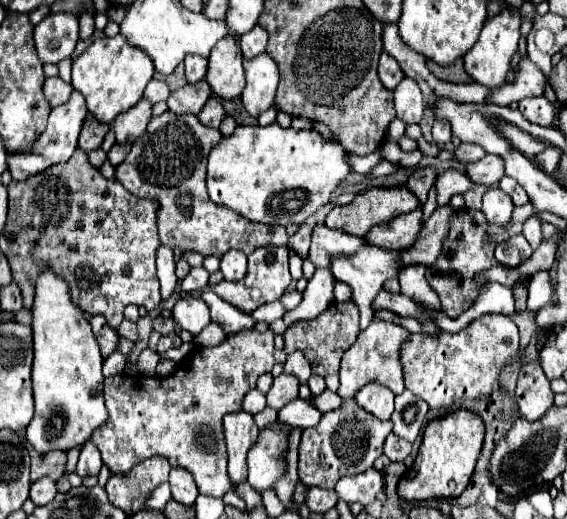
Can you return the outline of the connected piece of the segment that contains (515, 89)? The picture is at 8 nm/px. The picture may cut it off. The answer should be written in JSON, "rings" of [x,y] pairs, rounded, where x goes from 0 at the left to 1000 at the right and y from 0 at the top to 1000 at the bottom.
{"rings":[[[922,114],[919,137],[908,145],[908,156],[873,168],[862,195],[877,198],[877,202],[898,202],[898,198],[919,195],[926,187],[958,183],[958,171],[961,171],[958,141],[933,114]]]}

